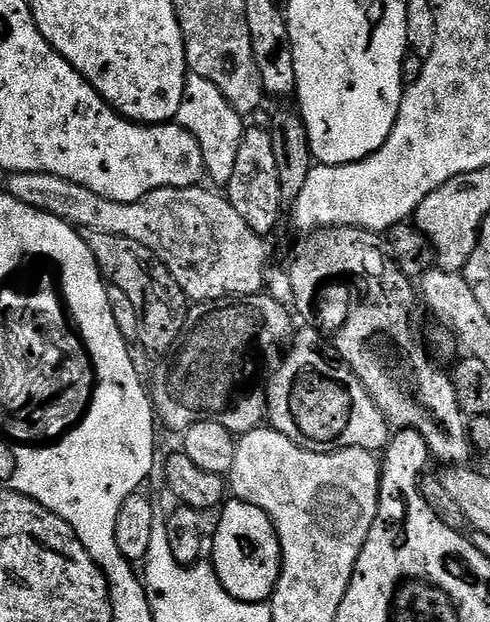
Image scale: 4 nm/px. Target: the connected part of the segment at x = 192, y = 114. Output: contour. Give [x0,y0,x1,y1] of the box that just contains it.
[178,74,246,185]

